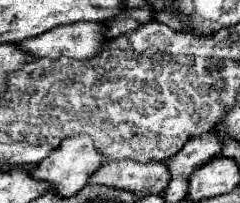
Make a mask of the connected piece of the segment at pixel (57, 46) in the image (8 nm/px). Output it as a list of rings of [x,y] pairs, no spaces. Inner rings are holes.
[[[78,22],[70,26],[66,24],[62,28],[52,28],[42,36],[22,40],[18,42],[18,48],[22,48],[22,52],[26,52],[32,58],[66,56],[74,60],[86,60],[102,50],[102,30],[104,26],[94,22]]]

